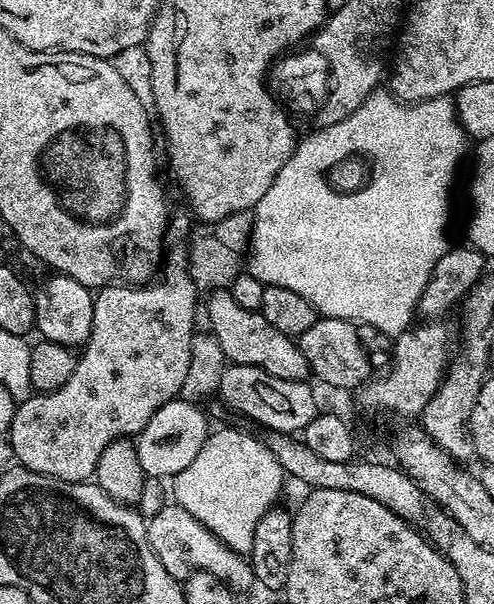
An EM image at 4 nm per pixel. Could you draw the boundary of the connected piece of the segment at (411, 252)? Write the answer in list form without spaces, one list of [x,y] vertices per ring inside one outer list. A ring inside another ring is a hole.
[[[382,87],[375,89],[372,95],[368,95],[368,99],[364,99],[364,103],[360,103],[360,107],[356,107],[352,115],[348,115],[340,123],[333,123],[332,126],[323,125],[316,129],[315,133],[308,134],[303,141],[301,138],[295,144],[294,153],[288,159],[288,163],[280,167],[276,179],[272,179],[272,187],[268,187],[264,199],[260,199],[260,203],[252,210],[254,236],[248,250],[248,258],[250,257],[248,273],[264,286],[288,287],[288,291],[296,291],[296,295],[304,295],[304,299],[308,299],[308,303],[312,303],[321,316],[339,317],[345,321],[367,325],[377,333],[393,339],[404,330],[411,328],[416,317],[420,295],[430,281],[432,267],[436,267],[440,255],[444,255],[447,251],[446,228],[450,225],[450,192],[454,189],[454,176],[458,173],[458,164],[466,153],[466,144],[468,144],[466,132],[458,122],[453,100],[449,96],[433,97],[417,103],[403,103]],[[349,157],[365,159],[370,166],[372,176],[359,193],[337,193],[330,186],[328,174],[333,165]]]

